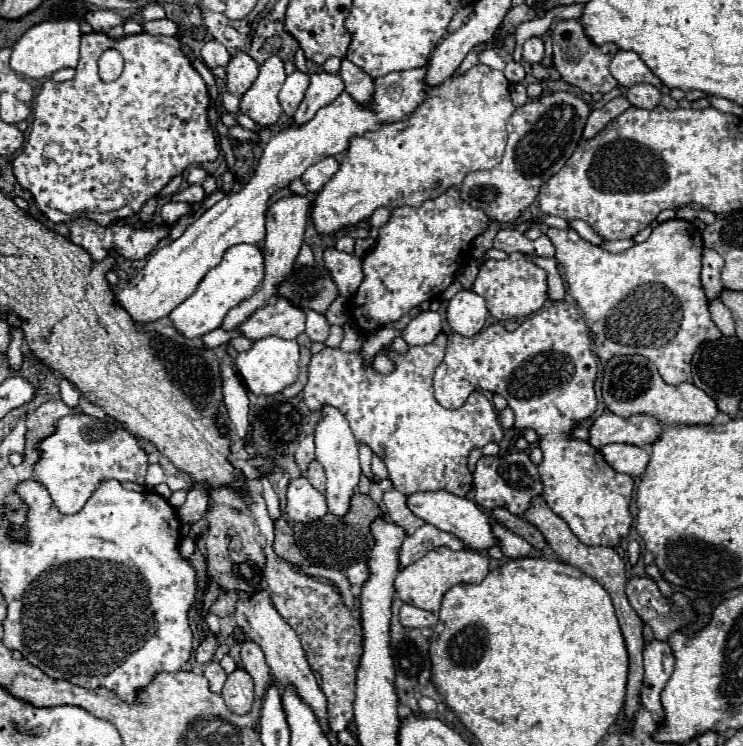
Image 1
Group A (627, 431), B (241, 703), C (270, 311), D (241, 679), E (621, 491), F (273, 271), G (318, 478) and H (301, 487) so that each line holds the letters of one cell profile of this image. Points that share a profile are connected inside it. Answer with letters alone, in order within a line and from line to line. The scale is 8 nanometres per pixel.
A
B D
C
E
F
G
H

